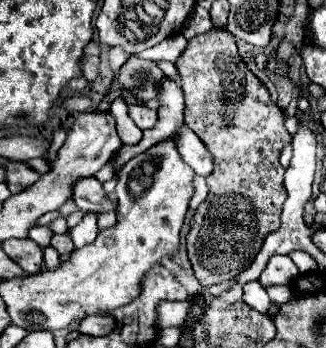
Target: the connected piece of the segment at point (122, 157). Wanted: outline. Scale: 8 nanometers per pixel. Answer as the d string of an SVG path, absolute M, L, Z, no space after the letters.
M172 79L164 81L160 99L162 99L162 107L158 109L158 123L152 129L144 131L144 139L140 143L136 143L134 147L122 145L120 153L114 159L114 169L116 171L120 171L120 167L126 161L130 161L134 155L138 155L144 149L152 147L154 143L166 139L168 135L178 131L176 127L184 125L184 95L182 95L182 89Z

